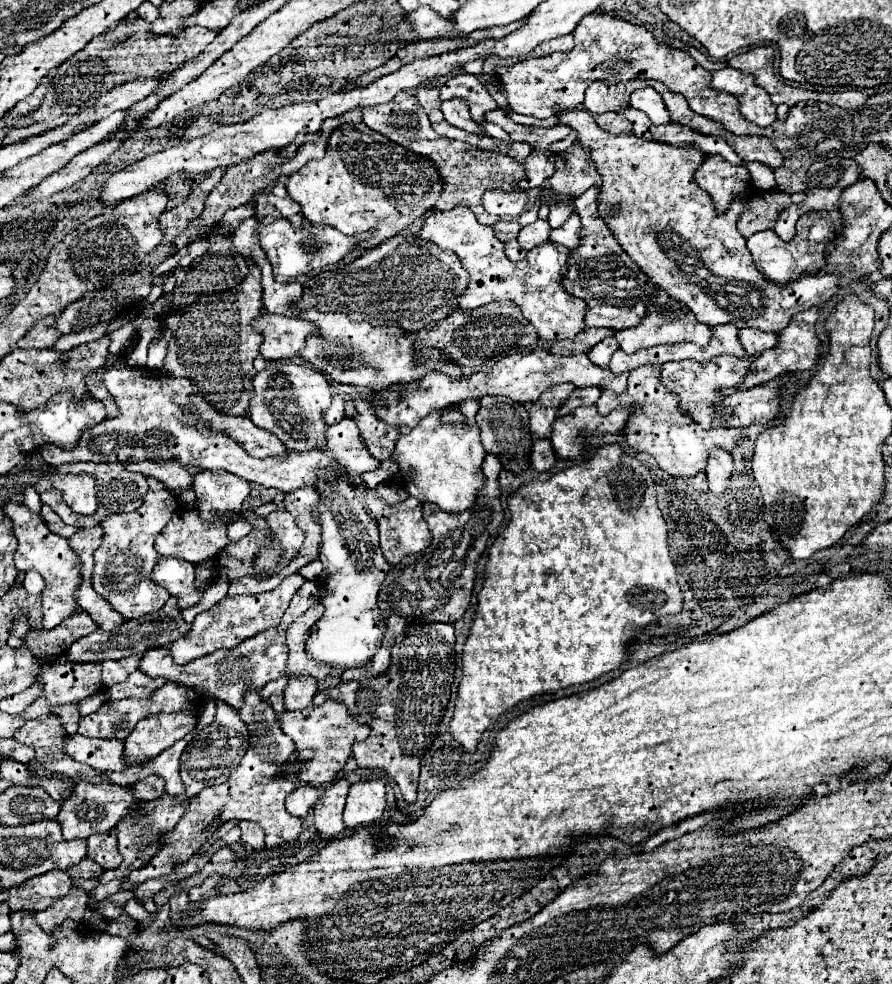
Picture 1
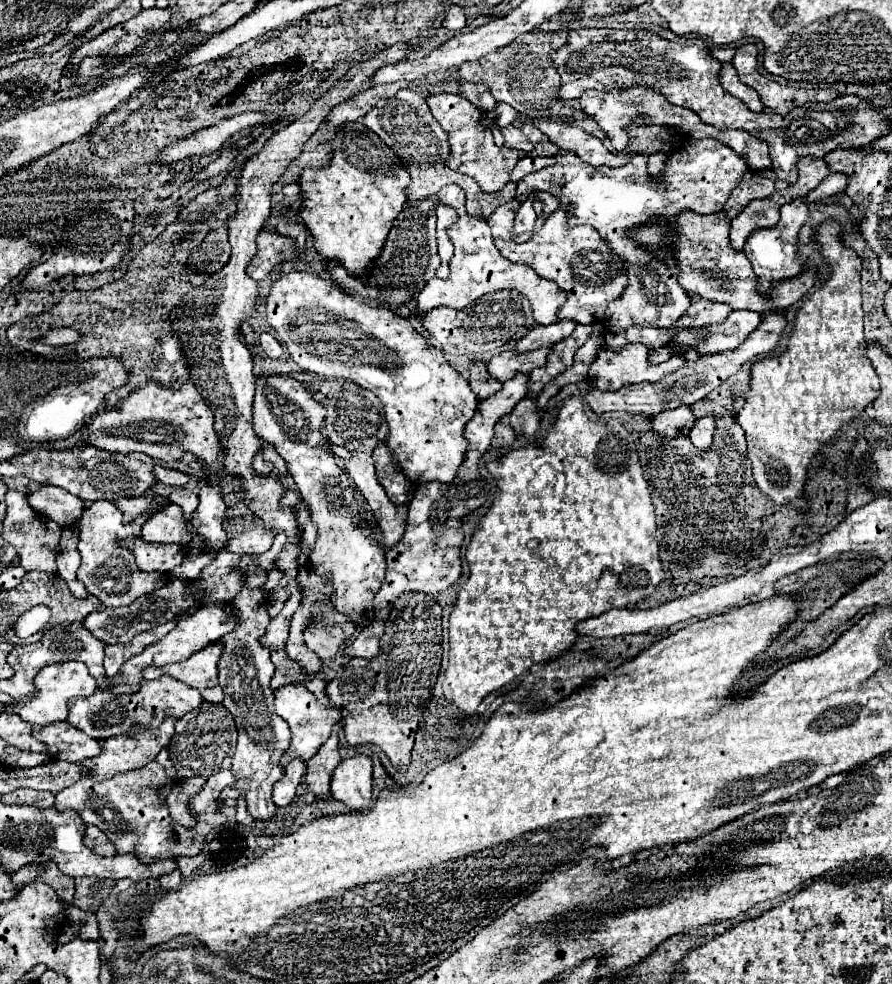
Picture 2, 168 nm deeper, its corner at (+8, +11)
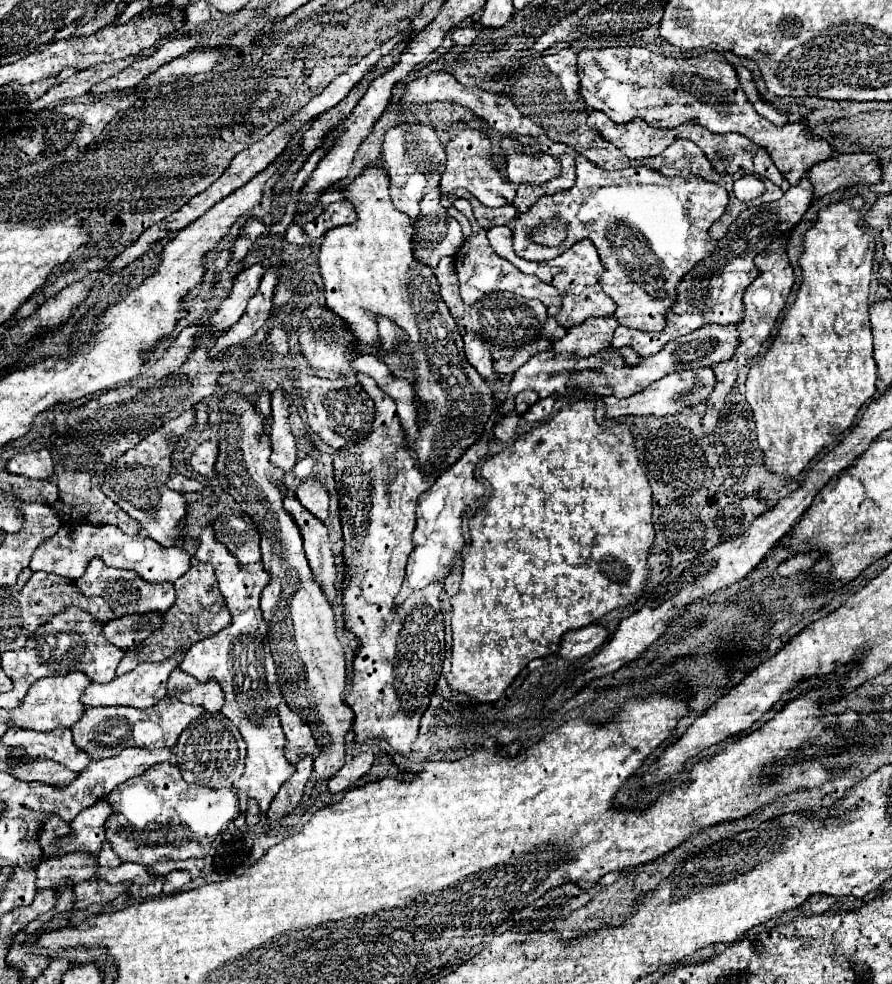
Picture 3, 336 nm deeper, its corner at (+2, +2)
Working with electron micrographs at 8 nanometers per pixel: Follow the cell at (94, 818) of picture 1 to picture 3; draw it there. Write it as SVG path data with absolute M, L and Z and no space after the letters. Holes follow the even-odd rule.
M173 760L159 762L145 774L123 782L105 800L109 800L113 812L119 814L119 818L111 818L105 826L107 840L115 854L125 862L137 862L143 866L159 862L161 856L171 860L205 858L217 834L223 832L241 812L233 788L211 790L183 784L181 770L177 770Z

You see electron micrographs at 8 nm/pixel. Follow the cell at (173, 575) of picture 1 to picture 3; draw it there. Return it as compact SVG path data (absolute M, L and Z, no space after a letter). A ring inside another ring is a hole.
M73 522L73 524L63 524L57 530L57 534L53 538L49 538L49 542L41 544L33 552L31 570L33 572L43 570L49 574L59 574L59 576L77 580L79 576L83 576L89 560L95 556L101 558L107 566L133 570L145 582L151 582L151 584L175 582L191 566L189 564L191 556L179 546L165 548L147 536L127 536L121 530L117 530L117 526L93 526L93 524L85 524L85 522L79 522L79 524Z

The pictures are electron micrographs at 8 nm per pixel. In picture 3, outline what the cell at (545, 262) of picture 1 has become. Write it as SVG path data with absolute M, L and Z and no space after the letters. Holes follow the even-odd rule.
M457 198L457 200L453 202L453 206L455 206L457 210L461 210L461 212L469 218L469 222L471 222L471 226L473 226L471 236L463 242L461 250L455 254L455 266L457 266L457 274L459 274L459 284L461 284L461 298L463 298L463 302L473 304L473 302L479 300L479 296L483 296L483 294L487 294L487 292L511 290L511 292L515 292L517 296L541 300L541 302L545 304L545 308L547 308L547 314L549 314L549 316L555 316L555 314L559 312L559 308L561 308L561 294L559 294L553 286L549 286L547 282L541 282L537 276L523 274L523 272L519 272L511 262L507 262L505 258L497 256L497 254L493 252L489 240L487 240L487 230L485 230L483 226L477 226L477 220L475 220L475 216L473 216L471 204L469 204L465 198Z

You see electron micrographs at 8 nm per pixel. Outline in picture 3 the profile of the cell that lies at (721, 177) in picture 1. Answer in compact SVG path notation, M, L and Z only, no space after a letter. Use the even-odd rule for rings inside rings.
M577 154L577 182L571 190L559 192L553 196L543 196L529 212L519 214L513 226L513 246L515 252L533 262L543 262L557 258L575 242L587 238L595 244L601 264L605 272L601 274L601 286L609 298L617 304L615 318L629 328L635 330L653 330L659 332L665 328L667 308L673 306L677 298L677 284L683 280L685 272L689 272L695 262L703 260L709 252L715 250L717 240L709 236L709 226L721 218L729 202L729 194L723 186L707 182L697 176L687 178L667 178L659 172L639 168L623 168L623 170L603 170L591 164L585 156ZM555 218L563 218L569 222L569 236L557 248L547 248L541 244L533 244L529 240L529 230L539 222L553 222Z

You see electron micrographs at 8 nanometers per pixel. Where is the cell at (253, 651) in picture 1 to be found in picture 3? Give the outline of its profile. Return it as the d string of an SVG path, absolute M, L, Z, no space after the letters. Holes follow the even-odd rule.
M175 668L169 676L169 696L179 698L183 704L203 706L207 712L219 712L223 706L223 690L217 682L199 684L193 676L179 668Z

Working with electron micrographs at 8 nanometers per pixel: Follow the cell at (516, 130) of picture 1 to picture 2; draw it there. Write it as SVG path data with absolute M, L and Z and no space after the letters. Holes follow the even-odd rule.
M507 125L507 127L503 129L503 137L505 137L505 145L507 145L507 147L519 149L519 151L523 151L523 153L533 151L533 145L529 143L529 139L527 139L517 127L513 127L513 125Z

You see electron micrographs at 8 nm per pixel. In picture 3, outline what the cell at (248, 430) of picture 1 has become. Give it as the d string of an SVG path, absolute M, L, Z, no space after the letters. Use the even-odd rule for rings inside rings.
M199 562L197 566L191 566L189 572L183 574L175 582L175 590L177 590L177 600L175 600L173 608L169 608L163 614L163 626L153 630L149 634L149 638L143 640L139 646L127 650L127 654L131 654L129 662L125 662L125 666L123 666L123 660L121 660L117 674L131 670L139 662L163 662L165 658L173 656L177 650L189 650L191 644L195 644L197 640L203 640L203 638L209 638L209 636L221 632L231 622L231 614L229 614L227 606L221 606L223 598L221 598L221 592L217 590L217 578L213 574L213 566L209 566L207 562Z

